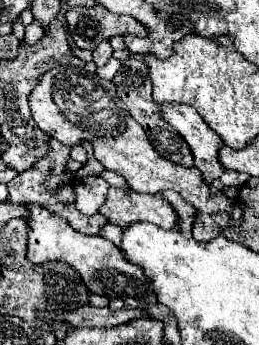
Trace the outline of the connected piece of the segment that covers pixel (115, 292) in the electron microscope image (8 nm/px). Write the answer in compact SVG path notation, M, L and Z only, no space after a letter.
M31 203L27 205L27 227L29 227L29 237L27 237L27 259L35 265L45 265L51 261L63 261L87 285L89 293L105 295L109 299L123 299L123 303L131 309L145 309L153 303L157 303L153 295L153 287L149 279L143 275L143 269L137 265L131 265L123 261L123 253L107 239L99 235L85 235L75 231L65 219L45 211L43 207Z

